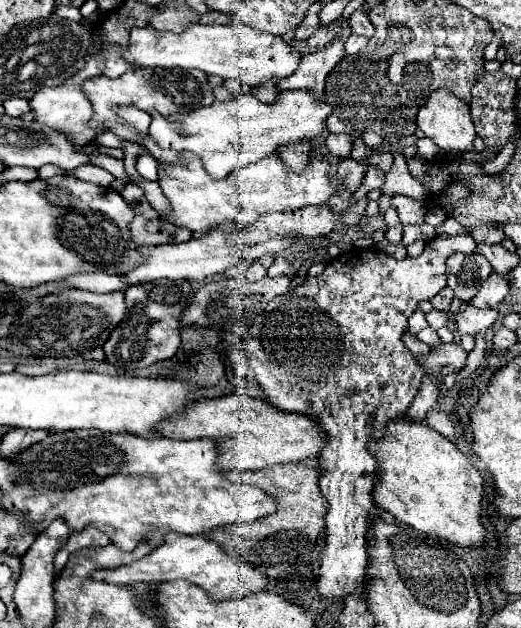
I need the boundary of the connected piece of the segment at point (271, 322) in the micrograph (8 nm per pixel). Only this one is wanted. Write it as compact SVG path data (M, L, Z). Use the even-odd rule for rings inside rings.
M442 234L434 238L434 244L426 244L420 256L404 260L396 260L376 248L352 248L346 254L328 260L338 264L326 264L322 274L308 276L304 284L292 288L290 294L274 298L244 338L244 356L256 372L268 400L284 412L310 416L320 424L328 438L326 446L318 452L320 492L328 502L328 512L324 516L326 548L320 560L318 594L330 602L336 602L348 594L360 594L364 590L362 584L368 560L366 516L372 506L372 488L376 478L376 460L368 452L368 442L370 438L380 438L384 434L388 420L404 416L420 388L424 370L418 366L416 356L400 338L408 328L408 316L416 310L418 302L430 300L446 286L446 260L454 252L476 252L474 238L470 234Z

